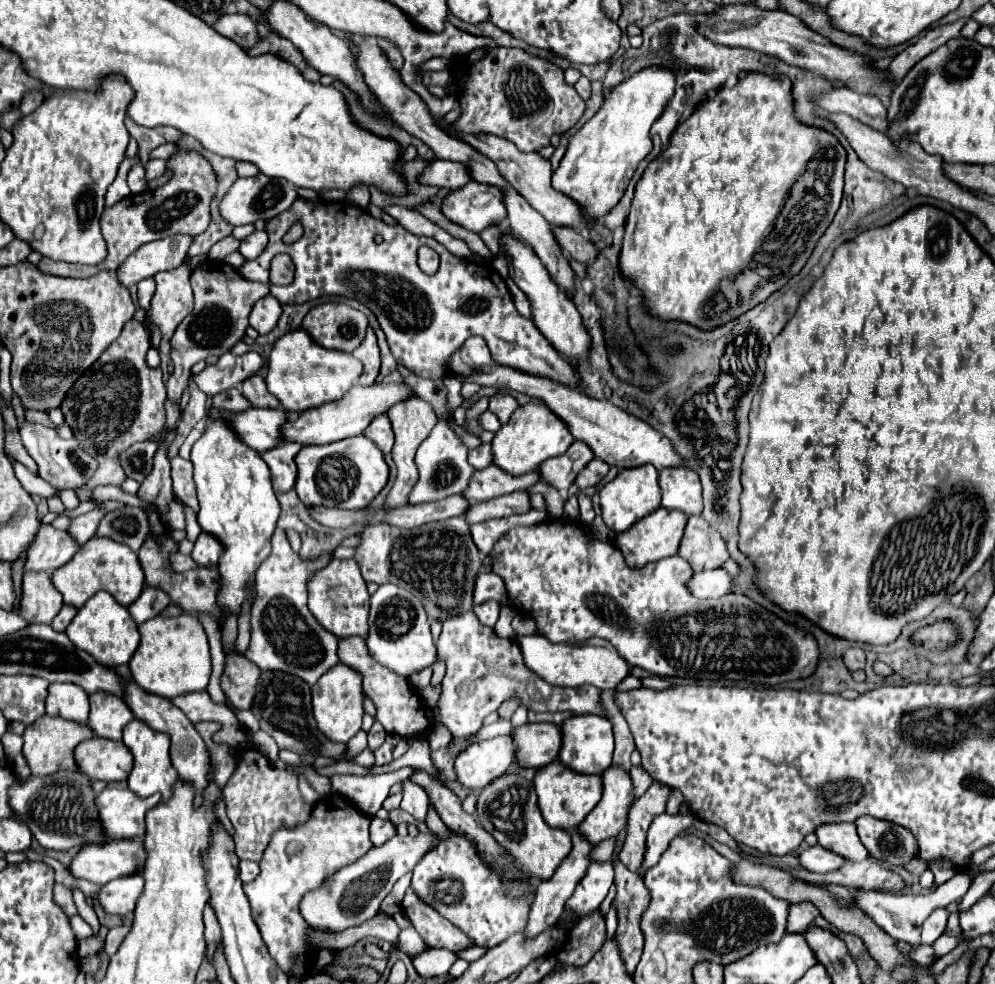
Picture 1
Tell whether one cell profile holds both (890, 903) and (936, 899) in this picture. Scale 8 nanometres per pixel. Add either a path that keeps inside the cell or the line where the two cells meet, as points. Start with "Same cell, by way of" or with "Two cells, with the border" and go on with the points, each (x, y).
Same cell, by way of (913, 906)

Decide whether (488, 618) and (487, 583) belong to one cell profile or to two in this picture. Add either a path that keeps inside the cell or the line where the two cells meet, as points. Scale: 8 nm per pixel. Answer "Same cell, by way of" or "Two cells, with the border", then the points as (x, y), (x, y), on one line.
Two cells, with the border (473, 607), (479, 606), (480, 604), (484, 604), (484, 602), (491, 601), (499, 602), (501, 605)

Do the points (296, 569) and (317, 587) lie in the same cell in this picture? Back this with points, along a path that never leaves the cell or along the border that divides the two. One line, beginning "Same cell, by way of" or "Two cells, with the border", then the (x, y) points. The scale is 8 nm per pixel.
Two cells, with the border (333, 557), (326, 564), (325, 568), (314, 572), (313, 577), (308, 580), (306, 584), (308, 591), (307, 605), (315, 619), (328, 632), (339, 638)

